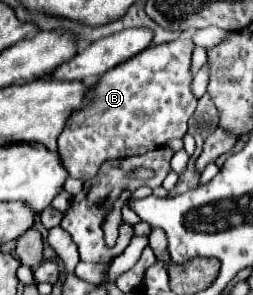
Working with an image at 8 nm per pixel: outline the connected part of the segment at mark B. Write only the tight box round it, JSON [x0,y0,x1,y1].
[57,39,197,181]

